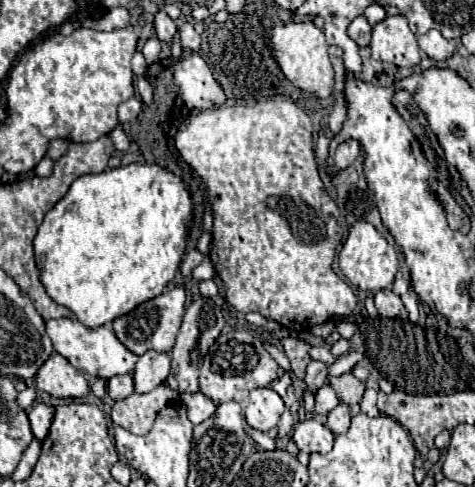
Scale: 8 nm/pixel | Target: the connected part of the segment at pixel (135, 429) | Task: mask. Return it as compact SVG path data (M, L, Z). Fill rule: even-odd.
M159 384L147 394L135 392L129 398L115 402L111 410L111 420L131 434L147 434L155 422L157 412L177 398L179 394L175 390L171 390L167 384Z

